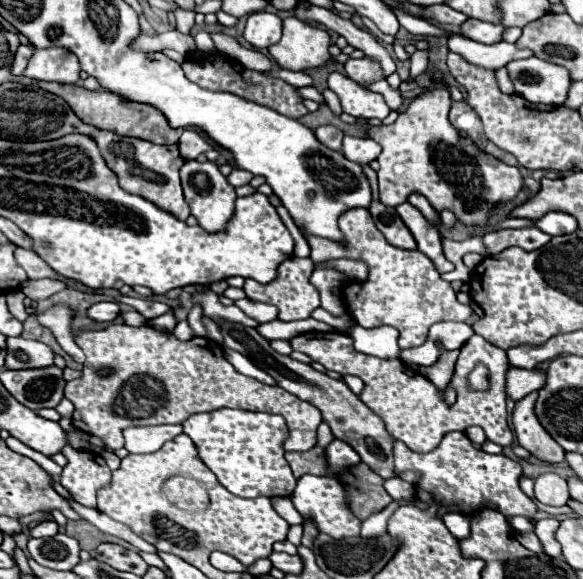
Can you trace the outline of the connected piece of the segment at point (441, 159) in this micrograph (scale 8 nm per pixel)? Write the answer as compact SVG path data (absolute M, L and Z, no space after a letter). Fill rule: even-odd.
M431 71L429 91L417 95L395 123L379 127L369 127L367 121L361 119L357 123L383 147L377 157L381 169L376 173L379 200L384 205L396 207L406 202L410 194L421 193L435 211L451 209L465 225L485 227L495 203L509 201L521 191L523 177L517 167L509 167L503 161L481 153L473 141L459 135L447 119L451 101L443 73Z

